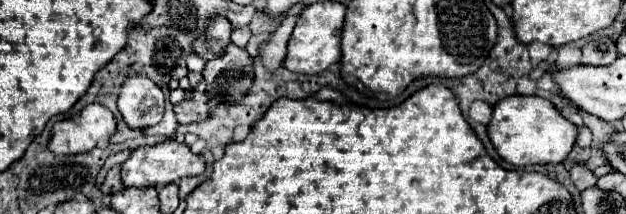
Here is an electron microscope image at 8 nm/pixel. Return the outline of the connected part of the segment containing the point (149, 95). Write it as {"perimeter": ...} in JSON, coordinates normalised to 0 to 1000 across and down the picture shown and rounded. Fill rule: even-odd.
{"perimeter":[[[206,360],[193,397],[190,519],[209,603],[251,584],[260,547],[260,425],[235,360]]]}

